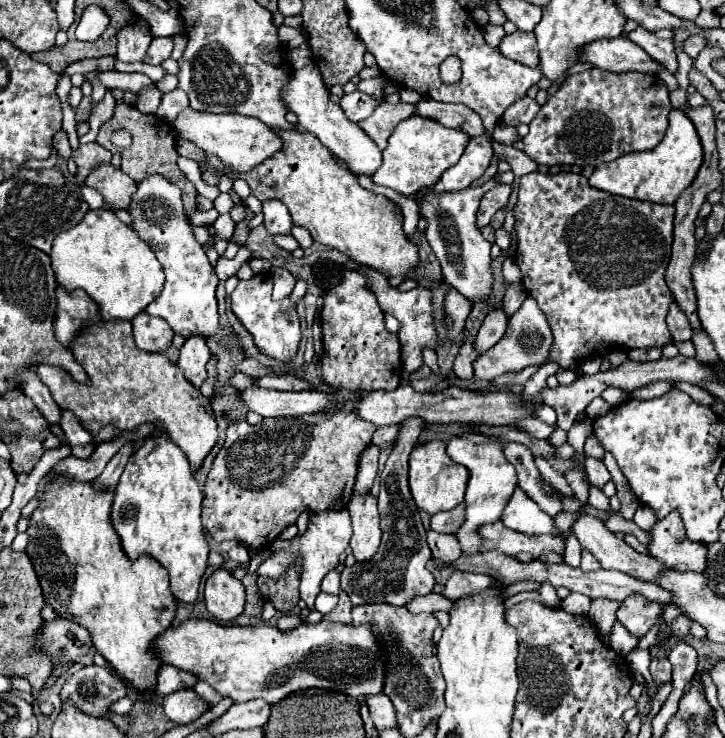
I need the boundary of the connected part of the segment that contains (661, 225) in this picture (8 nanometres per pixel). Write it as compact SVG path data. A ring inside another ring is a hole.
M532 172L518 180L514 218L518 230L516 264L522 270L522 284L546 314L554 336L544 364L556 362L562 370L574 370L584 360L602 356L602 342L628 350L662 348L672 342L666 314L674 298L668 294L664 272L672 246L674 206L620 198L596 190L588 184L588 178L574 172Z

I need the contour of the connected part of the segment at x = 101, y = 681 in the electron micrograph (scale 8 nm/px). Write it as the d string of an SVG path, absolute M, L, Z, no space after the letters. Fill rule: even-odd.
M90 664L64 682L60 696L62 700L72 700L84 714L106 716L110 706L126 696L126 688L108 668Z

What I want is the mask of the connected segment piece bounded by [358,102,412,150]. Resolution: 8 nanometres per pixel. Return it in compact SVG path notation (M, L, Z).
M384 102L384 106L378 106L378 110L372 116L358 122L358 126L364 128L364 132L378 144L380 150L384 150L392 130L398 126L398 122L406 120L408 116L412 116L412 104L406 104L406 102L388 104L388 102Z

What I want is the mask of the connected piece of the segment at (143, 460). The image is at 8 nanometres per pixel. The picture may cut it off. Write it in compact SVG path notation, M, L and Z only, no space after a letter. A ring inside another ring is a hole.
M166 434L146 438L130 456L116 486L112 524L130 558L146 552L168 570L170 590L180 602L198 598L200 578L206 570L208 544L202 532L200 508L202 490L186 454Z

